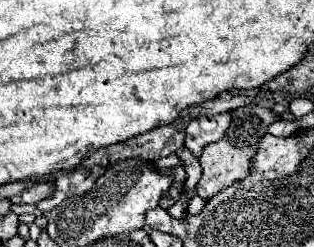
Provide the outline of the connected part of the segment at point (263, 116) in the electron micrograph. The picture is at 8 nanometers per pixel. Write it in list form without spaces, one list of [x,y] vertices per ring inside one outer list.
[[[244,106],[234,112],[234,120],[232,120],[230,128],[226,130],[226,136],[222,140],[218,140],[216,144],[204,146],[204,150],[198,158],[200,166],[202,166],[202,178],[196,184],[196,194],[202,200],[210,200],[220,190],[232,186],[238,180],[244,180],[250,174],[252,158],[258,150],[258,142],[268,132],[268,126],[272,122],[274,122],[272,112],[262,106]]]

